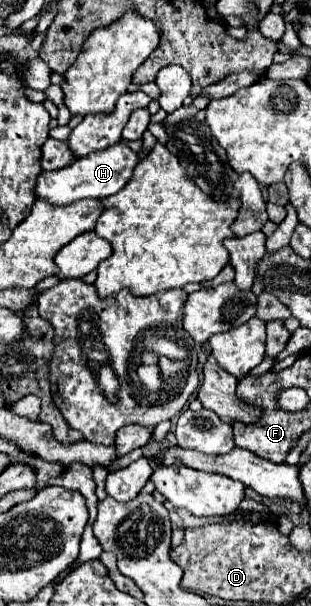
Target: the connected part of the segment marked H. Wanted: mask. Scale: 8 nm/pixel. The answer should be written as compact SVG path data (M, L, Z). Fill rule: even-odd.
M117 142L115 146L109 146L107 150L93 152L89 158L77 158L73 164L53 170L53 172L41 172L35 184L35 198L47 200L55 206L67 206L71 202L83 200L83 198L105 198L115 192L119 192L125 182L131 178L133 168L137 166L139 158L133 150L129 150L123 142Z

